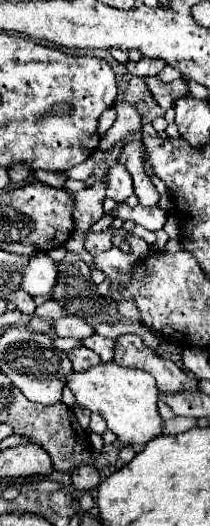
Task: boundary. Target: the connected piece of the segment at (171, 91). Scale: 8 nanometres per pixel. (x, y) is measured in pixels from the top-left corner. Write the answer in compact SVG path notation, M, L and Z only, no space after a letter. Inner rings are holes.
M149 77L149 79L145 79L145 83L147 83L149 91L153 93L155 101L163 109L171 109L179 97L191 95L189 93L189 83L185 79L177 79L177 81L171 81L171 83L165 83L159 77Z

